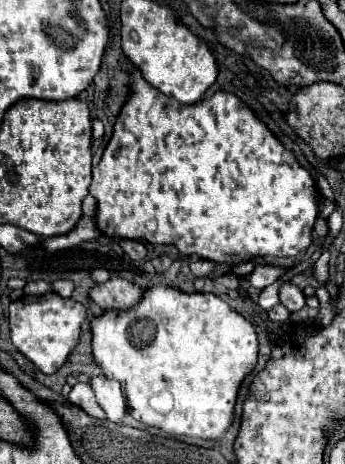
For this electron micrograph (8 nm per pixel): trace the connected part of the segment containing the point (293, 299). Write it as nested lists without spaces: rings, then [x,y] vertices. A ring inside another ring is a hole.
[[[284,283],[280,287],[280,303],[288,311],[300,311],[306,305],[306,297],[304,297],[304,293],[298,287],[294,287],[290,283]]]

